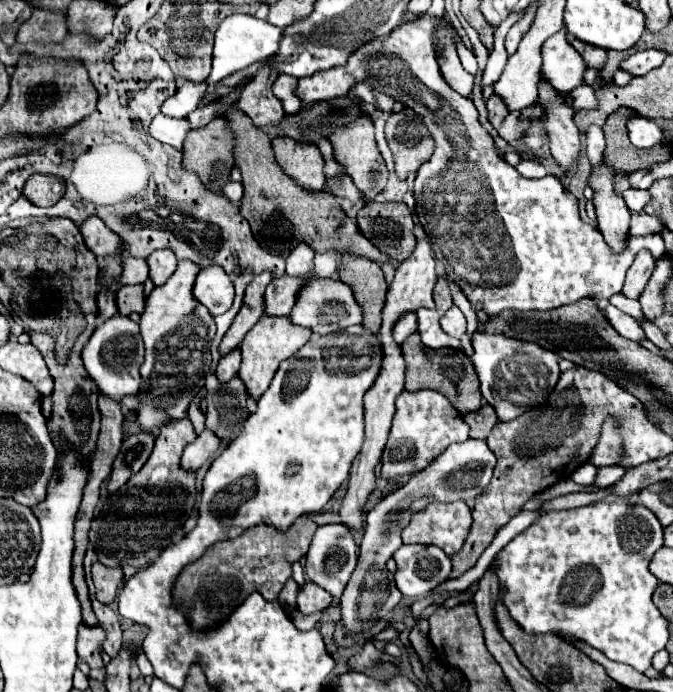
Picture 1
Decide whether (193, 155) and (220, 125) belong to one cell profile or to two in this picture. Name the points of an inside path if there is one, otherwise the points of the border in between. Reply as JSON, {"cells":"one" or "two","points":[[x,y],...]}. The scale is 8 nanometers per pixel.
{"cells":"one","points":[[206,137]]}

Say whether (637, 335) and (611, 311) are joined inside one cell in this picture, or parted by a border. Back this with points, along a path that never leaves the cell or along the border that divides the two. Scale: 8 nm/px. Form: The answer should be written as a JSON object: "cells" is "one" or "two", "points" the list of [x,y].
{"cells":"one","points":[[623,324]]}

